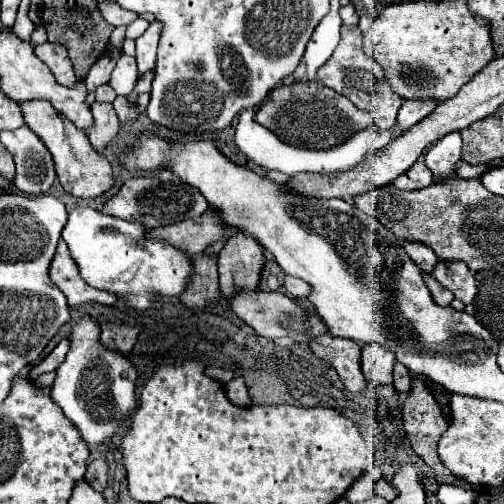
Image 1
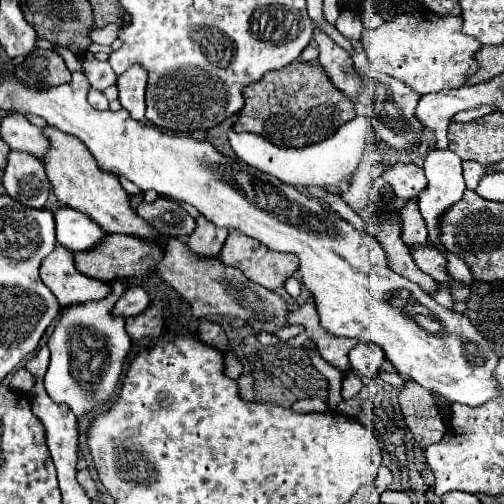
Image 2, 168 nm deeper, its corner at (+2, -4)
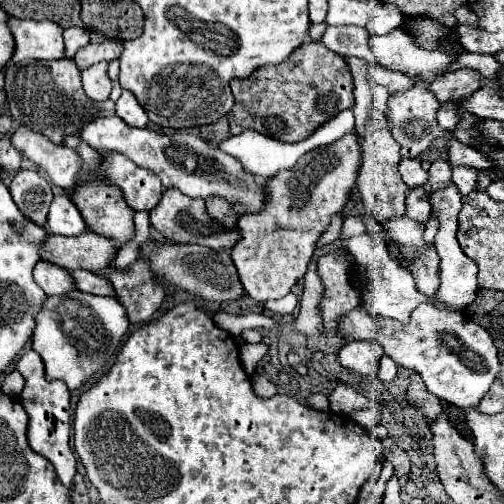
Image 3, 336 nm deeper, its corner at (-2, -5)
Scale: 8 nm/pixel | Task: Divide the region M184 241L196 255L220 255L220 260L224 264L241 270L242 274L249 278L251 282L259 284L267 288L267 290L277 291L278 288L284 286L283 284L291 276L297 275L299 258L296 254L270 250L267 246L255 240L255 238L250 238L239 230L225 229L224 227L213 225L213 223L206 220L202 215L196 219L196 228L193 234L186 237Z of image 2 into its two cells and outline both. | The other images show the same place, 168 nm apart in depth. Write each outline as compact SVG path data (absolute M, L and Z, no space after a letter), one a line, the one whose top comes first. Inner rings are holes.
M200 215L196 219L196 228L193 234L186 237L184 241L196 255L218 256L223 248L225 239L227 239L228 233L229 229L217 227Z
M229 229L227 239L223 243L223 248L220 252L220 260L241 270L245 277L249 278L251 282L259 284L267 288L267 290L277 291L278 288L284 286L285 282L291 276L297 275L299 258L293 253L281 253L270 250L267 246L262 245L261 242L250 238L239 230Z

